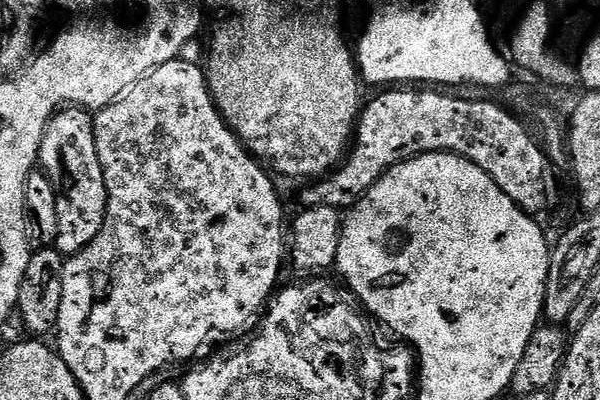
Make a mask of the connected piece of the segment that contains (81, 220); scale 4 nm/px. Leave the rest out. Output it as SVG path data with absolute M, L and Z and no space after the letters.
M63 107L54 114L54 117L48 123L48 127L44 131L44 139L42 140L42 149L38 152L38 160L41 168L46 170L51 177L51 180L56 182L58 190L58 239L56 248L59 254L73 255L82 252L84 247L88 247L96 239L96 235L100 235L100 231L104 227L104 219L106 218L106 205L110 202L110 196L106 190L106 173L102 169L100 163L100 155L98 154L98 147L96 145L96 135L94 134L94 117L91 110L81 107Z

